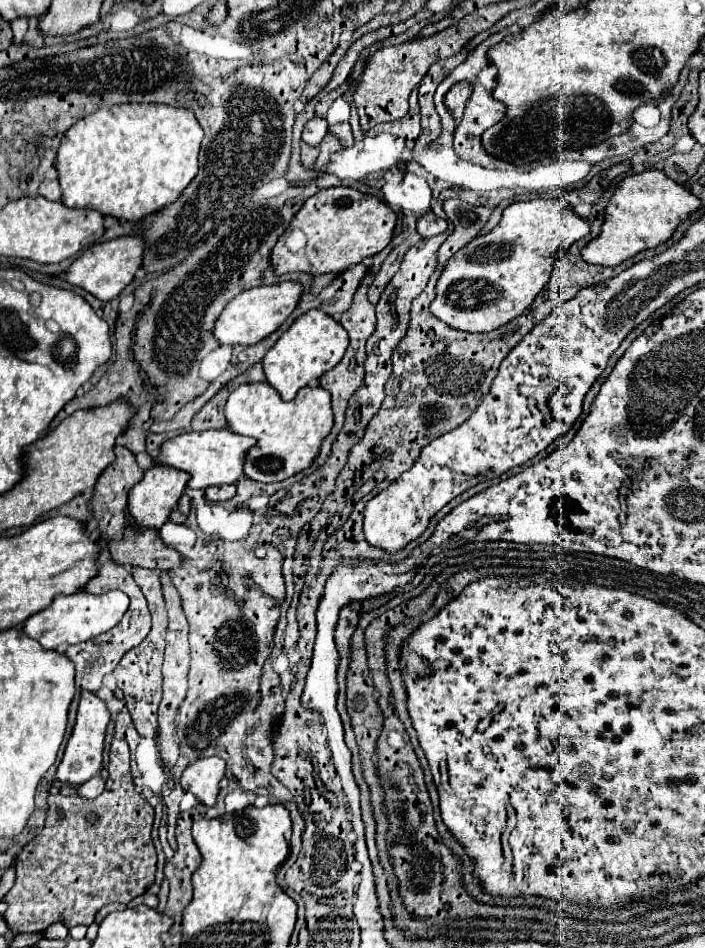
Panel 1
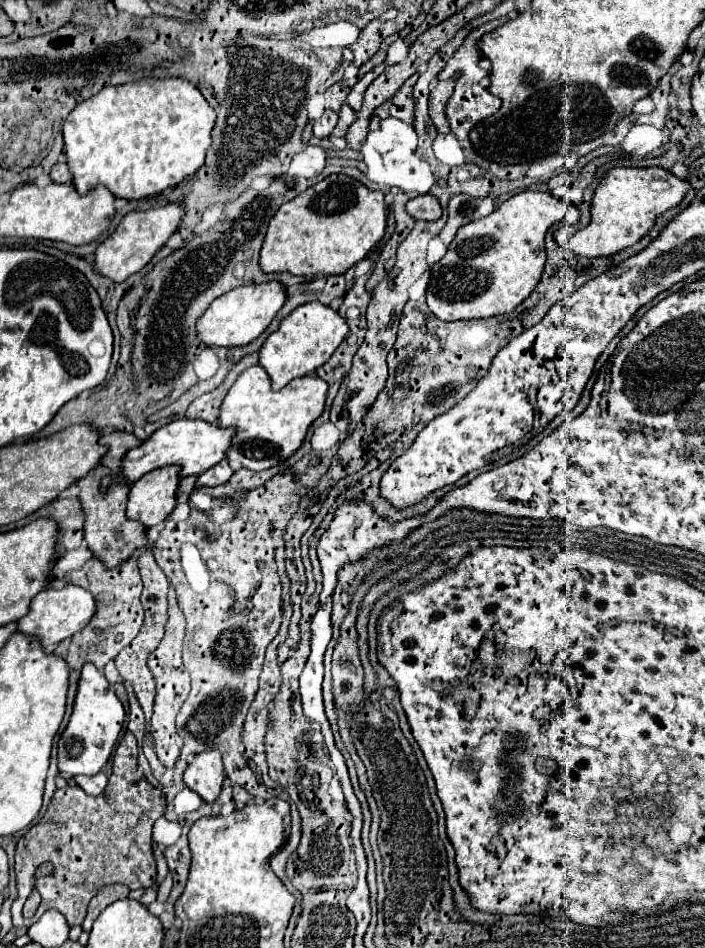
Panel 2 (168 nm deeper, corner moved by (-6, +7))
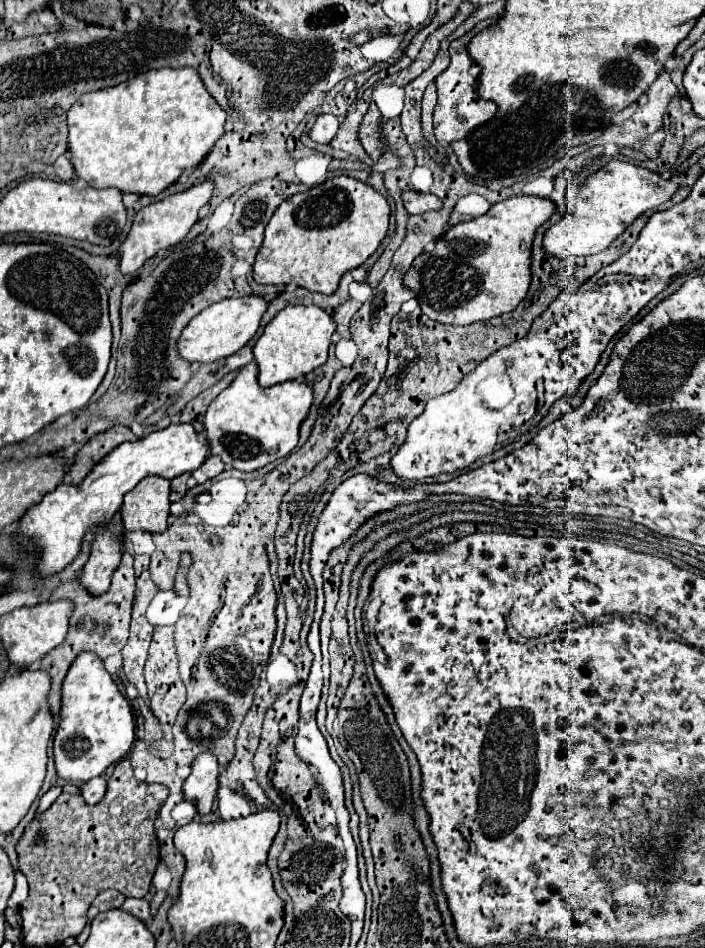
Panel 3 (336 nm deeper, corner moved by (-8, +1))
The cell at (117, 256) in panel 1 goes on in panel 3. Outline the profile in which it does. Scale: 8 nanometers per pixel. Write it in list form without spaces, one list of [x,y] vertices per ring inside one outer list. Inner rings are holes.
[[[203,180],[203,182],[199,182],[197,186],[193,186],[193,188],[185,190],[185,192],[167,196],[165,200],[159,200],[159,202],[153,202],[153,204],[141,208],[137,212],[135,220],[133,220],[133,226],[131,226],[125,242],[119,248],[119,270],[123,274],[133,274],[149,258],[153,258],[161,248],[179,244],[187,236],[187,232],[191,230],[191,226],[197,222],[199,210],[209,202],[211,192],[213,192],[211,182]]]

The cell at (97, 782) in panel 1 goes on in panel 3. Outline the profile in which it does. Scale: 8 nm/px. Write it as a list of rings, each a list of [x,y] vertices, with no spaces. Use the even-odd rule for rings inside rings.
[[[93,778],[91,782],[87,782],[87,784],[83,784],[83,798],[85,798],[85,802],[87,804],[97,804],[103,796],[105,796],[105,790],[107,790],[107,782],[105,782],[105,778]]]

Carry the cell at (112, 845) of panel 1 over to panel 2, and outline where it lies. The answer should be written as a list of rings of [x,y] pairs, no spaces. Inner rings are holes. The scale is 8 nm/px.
[[[125,732],[115,750],[115,770],[109,776],[107,792],[101,796],[87,796],[77,786],[57,788],[43,818],[17,840],[15,872],[19,894],[11,906],[13,926],[31,926],[51,908],[59,910],[69,926],[79,926],[85,918],[89,900],[101,886],[125,884],[129,890],[149,888],[157,876],[151,850],[151,828],[155,820],[163,816],[163,810],[165,794],[139,776],[137,742],[131,732]],[[41,862],[51,862],[53,874],[33,880]],[[33,886],[41,896],[41,903],[31,920],[27,920],[21,908]]]

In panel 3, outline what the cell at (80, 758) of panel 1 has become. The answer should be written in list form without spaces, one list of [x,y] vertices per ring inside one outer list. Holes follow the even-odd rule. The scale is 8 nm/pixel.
[[[79,654],[63,682],[61,722],[53,744],[57,776],[85,784],[127,756],[133,742],[135,722],[129,700],[119,692],[97,654]]]

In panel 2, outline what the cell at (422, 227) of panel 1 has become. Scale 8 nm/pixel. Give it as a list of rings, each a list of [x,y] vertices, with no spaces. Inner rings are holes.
[[[423,194],[407,202],[407,214],[415,220],[437,220],[441,216],[441,206],[435,196]]]

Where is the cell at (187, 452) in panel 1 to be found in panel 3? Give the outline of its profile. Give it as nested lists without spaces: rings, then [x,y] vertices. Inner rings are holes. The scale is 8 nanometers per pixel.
[[[171,424],[165,430],[139,438],[137,442],[125,442],[117,446],[111,454],[107,454],[107,458],[103,458],[105,462],[99,462],[99,466],[95,466],[95,470],[91,470],[91,474],[79,486],[59,484],[39,504],[27,510],[19,528],[21,534],[35,538],[37,546],[41,548],[37,558],[41,576],[55,574],[71,564],[79,554],[85,532],[97,526],[105,526],[121,508],[123,496],[145,476],[157,474],[171,480],[187,472],[191,474],[209,458],[209,450],[211,444],[207,440],[199,440],[191,424]]]

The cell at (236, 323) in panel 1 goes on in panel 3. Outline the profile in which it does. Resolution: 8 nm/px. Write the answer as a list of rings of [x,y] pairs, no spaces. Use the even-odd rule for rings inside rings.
[[[259,294],[225,298],[221,302],[211,304],[201,314],[197,314],[179,338],[179,352],[189,362],[215,362],[239,352],[259,330],[261,318],[267,310],[267,300]]]

